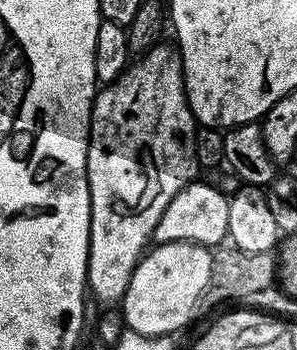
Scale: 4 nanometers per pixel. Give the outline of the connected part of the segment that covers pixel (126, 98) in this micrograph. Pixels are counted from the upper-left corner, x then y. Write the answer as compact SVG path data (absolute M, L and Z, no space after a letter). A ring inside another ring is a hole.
M159 43L154 45L137 59L131 60L124 72L115 81L103 84L95 92L94 106L90 112L90 146L88 147L88 163L86 164L88 187L90 188L90 254L86 264L86 279L89 292L92 297L94 293L96 300L103 301L106 305L112 304L113 301L114 304L121 302L122 296L126 294L128 283L134 274L134 268L142 260L148 246L151 244L156 231L156 223L160 223L160 215L164 215L168 203L172 203L172 199L176 199L176 195L181 189L199 176L200 166L196 159L195 136L196 122L194 112L190 109L189 103L186 102L186 80L182 74L182 59L173 44Z

